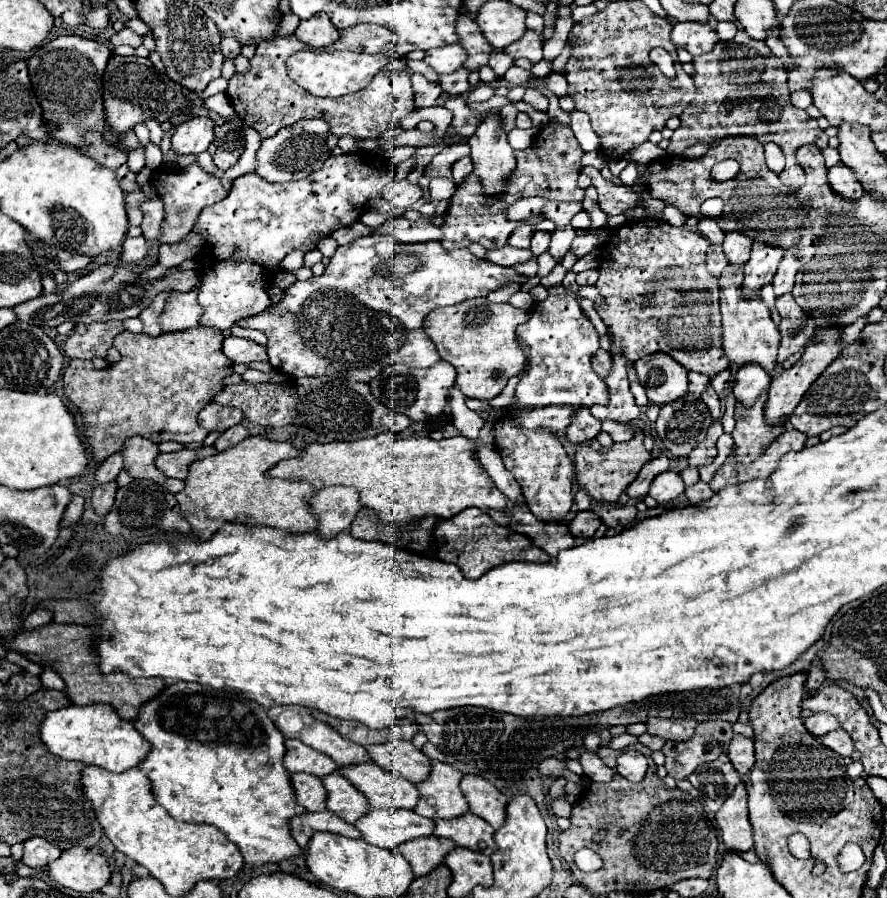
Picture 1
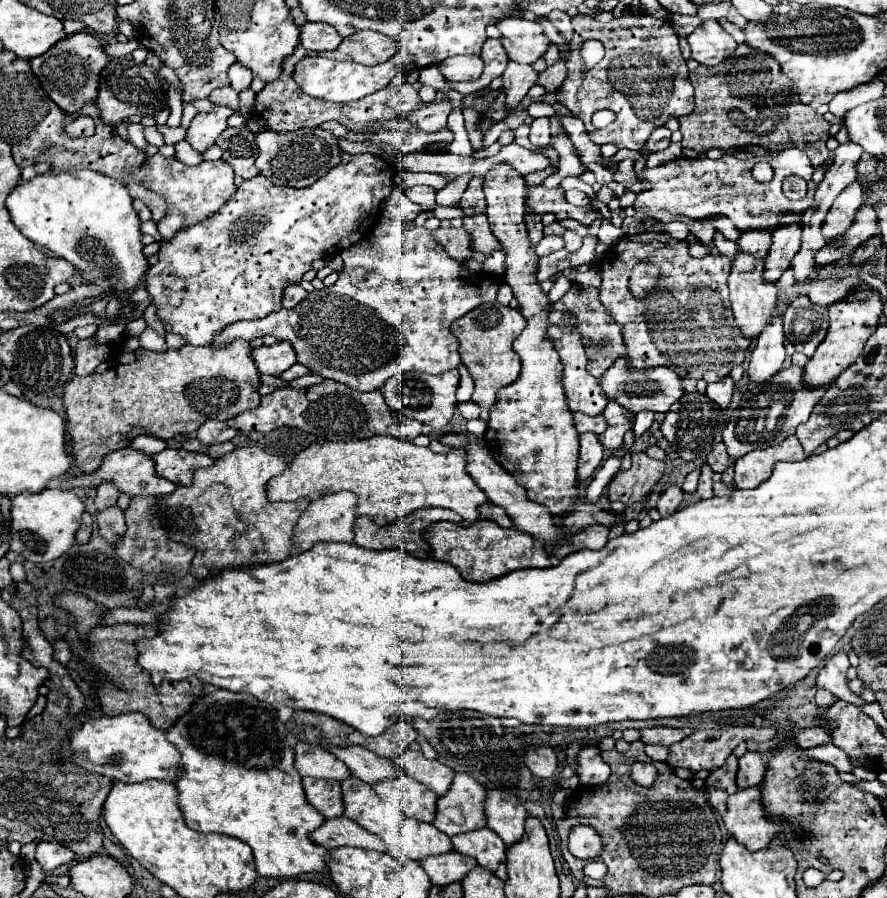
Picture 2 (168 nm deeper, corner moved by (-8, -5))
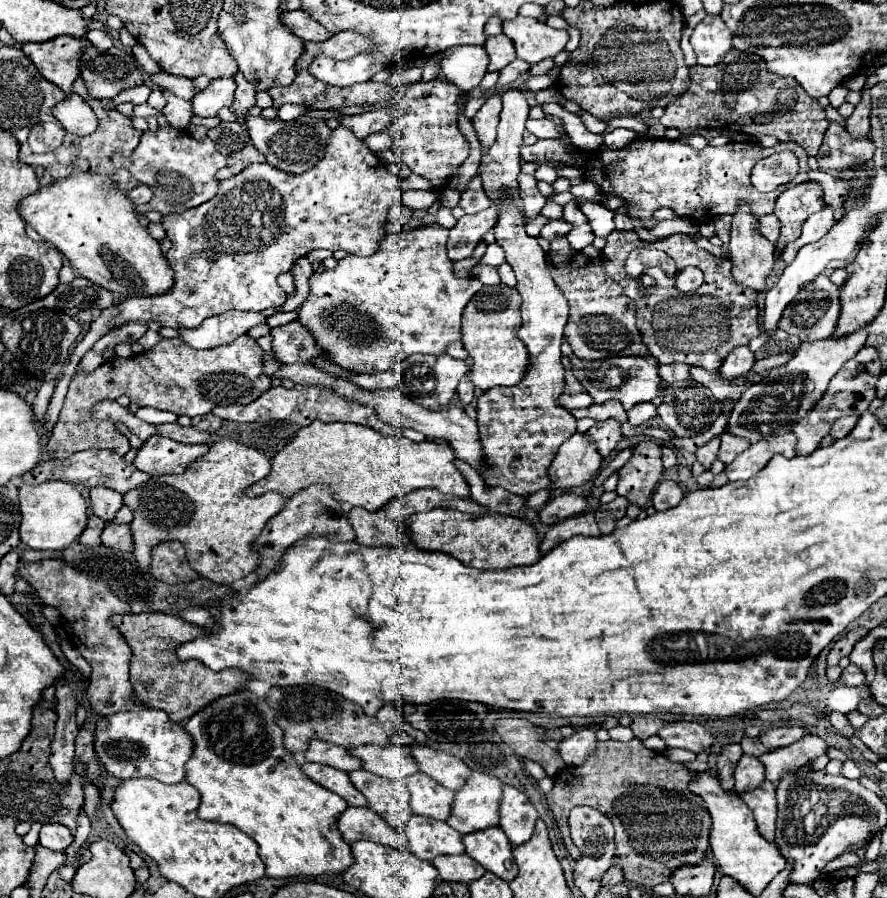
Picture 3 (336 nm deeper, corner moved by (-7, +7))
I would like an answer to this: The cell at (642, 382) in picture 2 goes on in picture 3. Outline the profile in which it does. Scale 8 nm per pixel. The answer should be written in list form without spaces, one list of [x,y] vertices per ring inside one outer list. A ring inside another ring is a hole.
[[[563,339],[563,345],[561,345],[561,351],[563,351],[563,355],[571,357],[577,379],[583,383],[583,387],[589,391],[589,395],[593,397],[595,403],[603,403],[607,399],[617,399],[617,401],[623,403],[625,411],[629,411],[631,407],[635,407],[639,403],[645,403],[645,401],[653,401],[655,397],[661,397],[667,391],[665,381],[657,373],[659,363],[651,355],[645,355],[645,357],[639,357],[639,355],[607,357],[607,359],[597,359],[597,361],[583,361],[583,359],[577,359],[571,353],[571,345],[565,339]]]

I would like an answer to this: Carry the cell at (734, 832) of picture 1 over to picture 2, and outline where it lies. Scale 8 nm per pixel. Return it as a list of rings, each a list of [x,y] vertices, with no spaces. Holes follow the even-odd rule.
[[[760,787],[742,789],[730,795],[726,799],[726,807],[728,811],[724,815],[724,825],[738,843],[746,845],[750,851],[760,851],[774,841],[778,825],[770,821],[762,809]]]

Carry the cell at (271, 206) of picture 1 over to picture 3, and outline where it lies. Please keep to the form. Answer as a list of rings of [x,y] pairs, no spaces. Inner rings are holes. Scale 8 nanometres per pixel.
[[[337,127],[325,157],[309,171],[301,175],[291,175],[269,167],[267,163],[249,165],[247,171],[221,181],[217,197],[217,225],[209,225],[209,205],[203,203],[189,211],[177,215],[165,215],[163,227],[171,249],[167,251],[167,263],[175,273],[173,287],[167,293],[151,297],[131,297],[119,303],[121,315],[113,321],[113,327],[127,321],[157,321],[159,325],[173,329],[193,329],[205,319],[221,315],[231,309],[239,311],[265,311],[271,307],[281,307],[287,299],[285,291],[279,287],[277,277],[293,269],[293,263],[311,253],[313,249],[343,249],[355,255],[371,255],[379,247],[379,239],[385,235],[383,223],[387,221],[387,209],[401,201],[401,179],[393,175],[381,159],[349,129]],[[269,185],[281,195],[281,215],[269,215]]]

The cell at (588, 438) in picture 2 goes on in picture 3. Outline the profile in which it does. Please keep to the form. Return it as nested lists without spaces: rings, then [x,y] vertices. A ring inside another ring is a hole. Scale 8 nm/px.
[[[575,433],[569,437],[549,467],[549,477],[557,489],[579,487],[597,475],[603,463],[601,453],[593,445],[587,433]]]

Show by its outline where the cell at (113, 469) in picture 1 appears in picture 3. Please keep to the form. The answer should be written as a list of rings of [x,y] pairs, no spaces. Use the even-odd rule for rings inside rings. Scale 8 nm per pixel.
[[[93,487],[91,489],[91,509],[103,521],[111,521],[121,505],[123,505],[121,493],[107,489],[107,487]]]

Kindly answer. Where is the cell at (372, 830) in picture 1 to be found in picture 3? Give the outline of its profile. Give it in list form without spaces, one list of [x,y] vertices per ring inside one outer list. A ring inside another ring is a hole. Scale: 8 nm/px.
[[[413,815],[405,831],[409,839],[409,851],[419,859],[431,861],[437,855],[465,851],[461,843],[461,835],[455,829],[451,829],[445,821]]]

